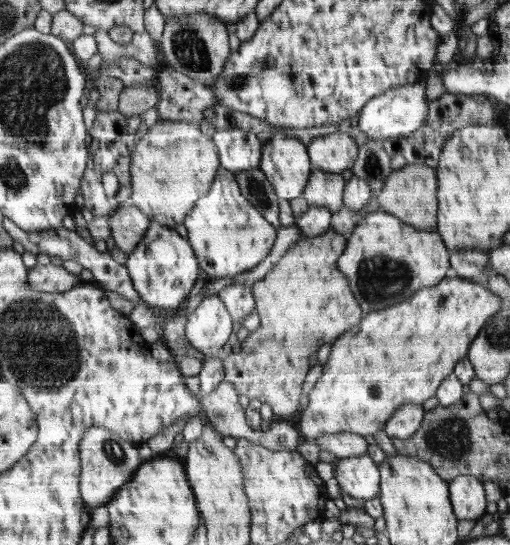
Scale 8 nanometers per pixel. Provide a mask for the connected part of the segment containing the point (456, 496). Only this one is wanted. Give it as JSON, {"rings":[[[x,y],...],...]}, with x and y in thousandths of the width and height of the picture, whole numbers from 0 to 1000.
{"rings":[[[922,872],[894,873],[876,884],[884,932],[894,952],[939,954],[949,941],[949,901],[941,881]]]}

